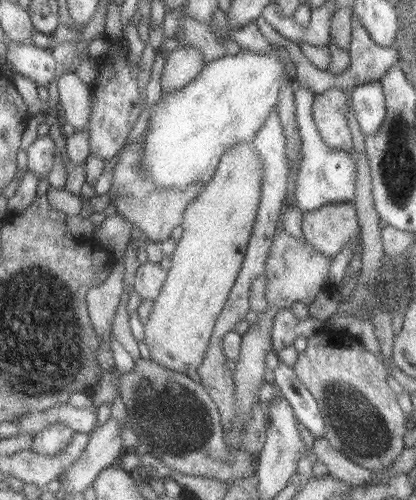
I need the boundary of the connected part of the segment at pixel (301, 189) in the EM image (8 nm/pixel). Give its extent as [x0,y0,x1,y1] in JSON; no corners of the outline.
[293,87,356,212]

